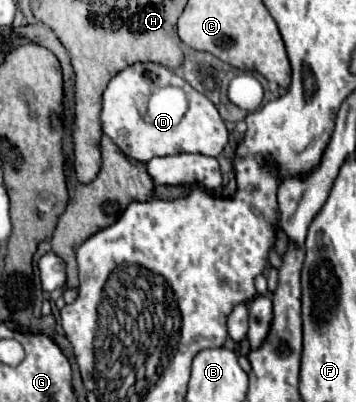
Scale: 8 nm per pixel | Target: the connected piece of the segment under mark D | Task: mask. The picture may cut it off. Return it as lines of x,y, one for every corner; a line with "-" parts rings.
157,63
129,65
109,81
103,93
101,129
127,157
141,163
175,153
217,157
229,139
217,107
171,69

